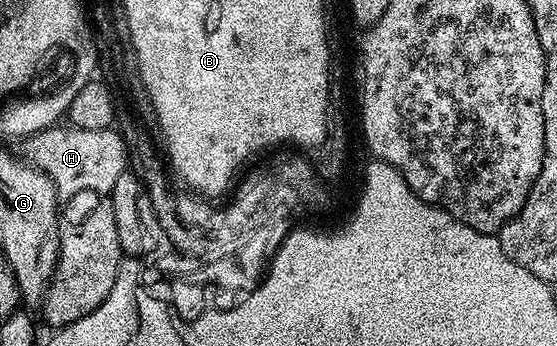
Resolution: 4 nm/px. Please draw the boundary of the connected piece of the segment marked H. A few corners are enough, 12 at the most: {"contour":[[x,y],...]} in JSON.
{"contour":[[60,123],[22,145],[60,199],[110,194],[128,168],[114,128]]}

